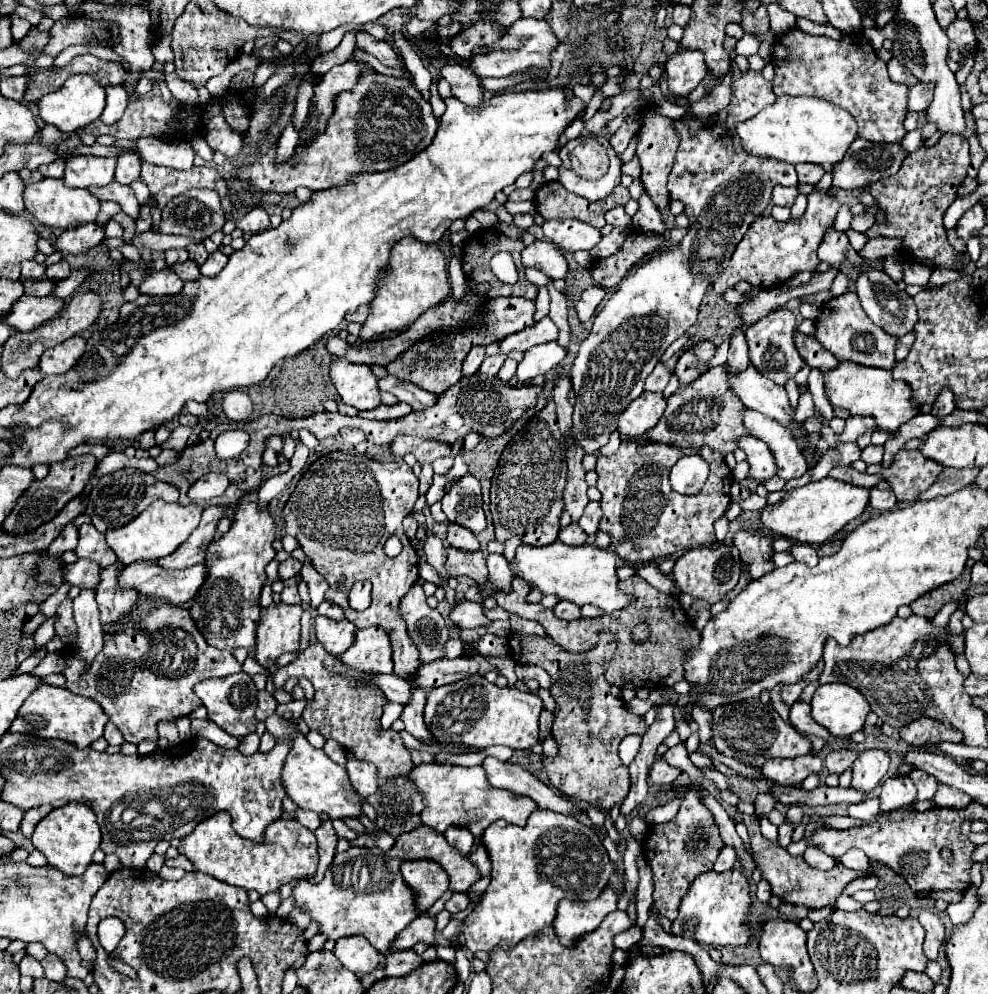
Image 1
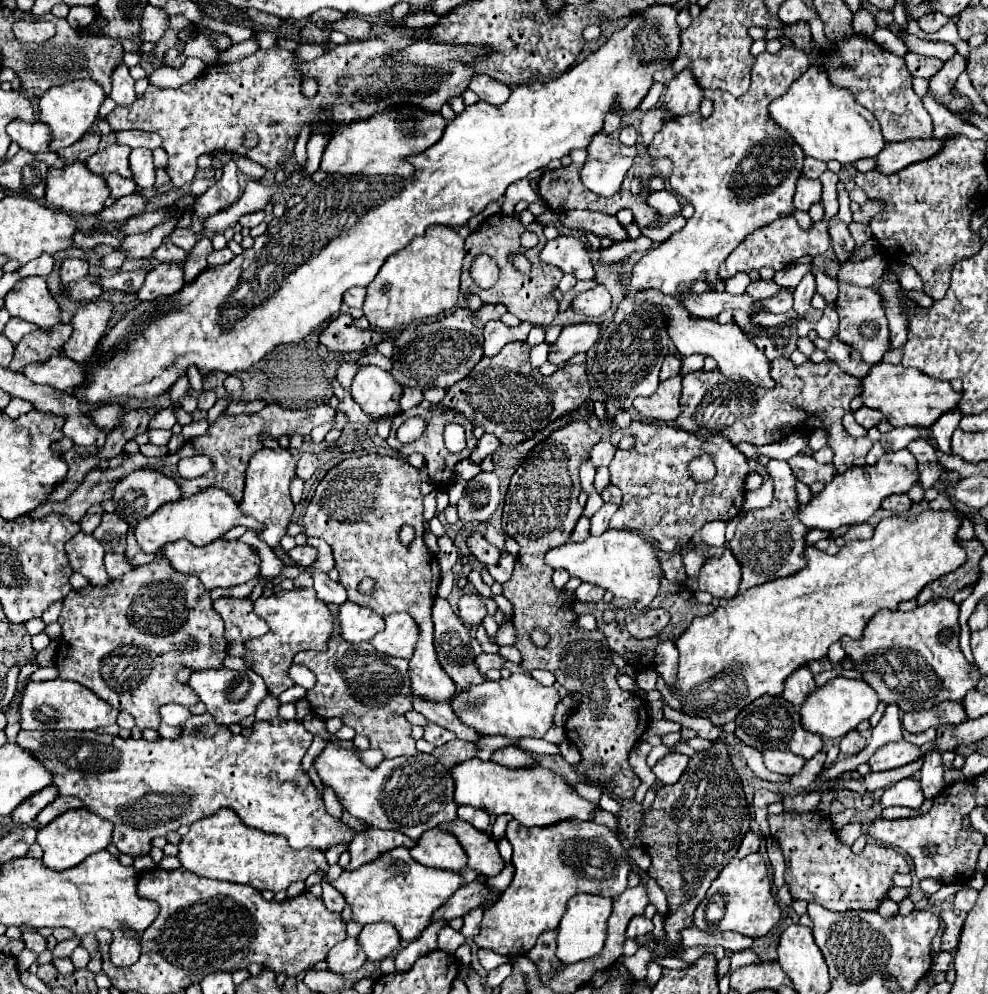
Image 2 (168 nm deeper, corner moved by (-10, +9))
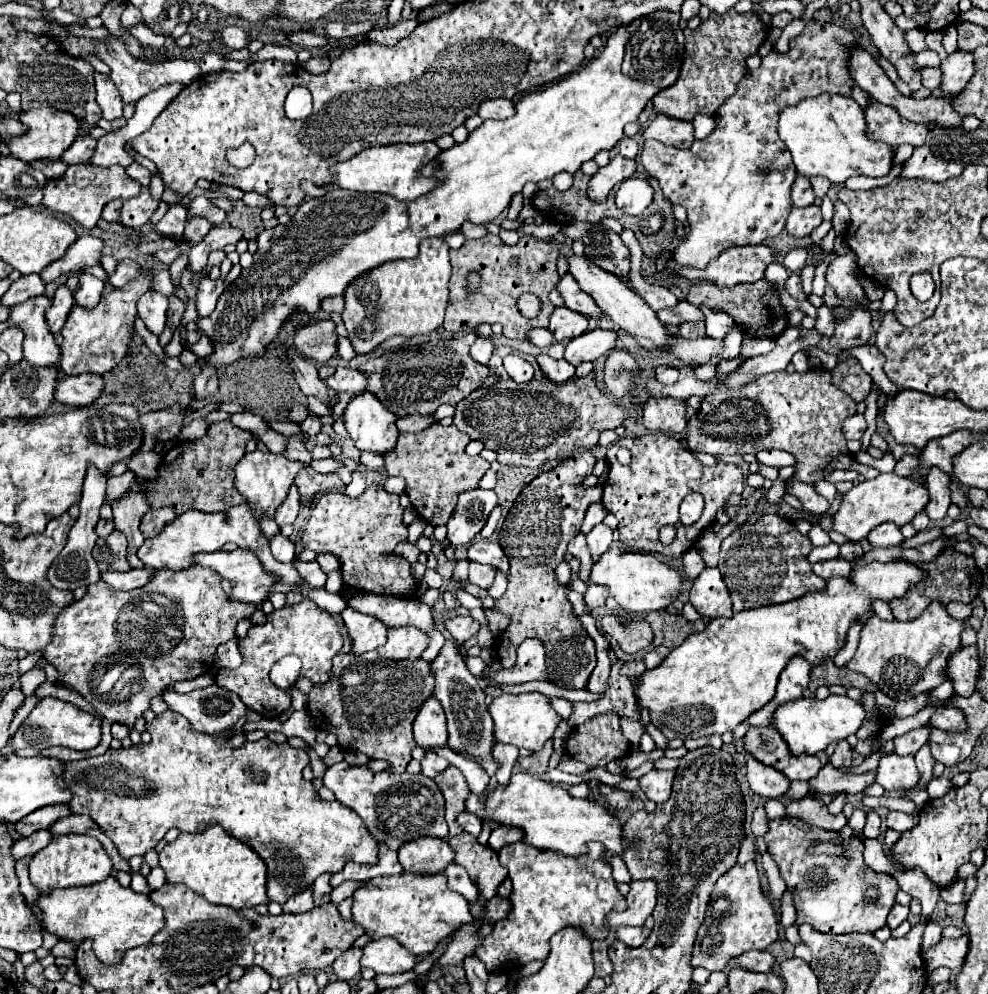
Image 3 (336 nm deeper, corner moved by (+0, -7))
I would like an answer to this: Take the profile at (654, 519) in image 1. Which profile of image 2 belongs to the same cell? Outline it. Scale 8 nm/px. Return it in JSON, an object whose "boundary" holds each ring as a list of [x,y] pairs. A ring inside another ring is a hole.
{"boundary":[[[633,420],[629,428],[625,430],[613,430],[611,434],[611,442],[617,444],[623,434],[633,434],[637,438],[637,444],[633,450],[619,450],[613,458],[613,462],[609,464],[611,470],[611,484],[617,486],[623,492],[623,502],[621,508],[625,510],[625,526],[637,534],[649,536],[655,546],[663,552],[673,552],[677,548],[683,548],[687,544],[687,540],[701,530],[707,522],[713,520],[731,520],[733,516],[737,516],[743,508],[743,498],[745,498],[745,478],[749,474],[749,462],[747,458],[723,436],[715,436],[715,438],[699,438],[693,436],[691,432],[685,432],[681,428],[675,426],[667,426],[667,424],[647,424],[647,422],[639,422]],[[701,454],[711,454],[713,462],[715,462],[715,476],[709,482],[695,482],[687,470],[687,462],[701,456]]]}

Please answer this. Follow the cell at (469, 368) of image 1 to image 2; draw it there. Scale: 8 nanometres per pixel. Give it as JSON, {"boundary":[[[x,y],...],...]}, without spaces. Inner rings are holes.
{"boundary":[[[493,320],[493,322],[487,322],[485,324],[485,356],[495,356],[501,352],[501,348],[513,340],[527,340],[527,334],[533,326],[531,324],[525,324],[521,322],[517,328],[511,328],[511,326],[505,326],[503,322],[499,320]]]}

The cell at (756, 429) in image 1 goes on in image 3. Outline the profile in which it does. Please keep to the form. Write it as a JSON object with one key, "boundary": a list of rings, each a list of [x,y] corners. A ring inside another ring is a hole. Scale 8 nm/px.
{"boundary":[[[791,480],[791,482],[787,482],[787,492],[793,494],[793,496],[797,496],[799,502],[803,504],[803,508],[805,508],[807,512],[823,514],[823,512],[829,508],[827,500],[815,490],[813,484],[803,484],[803,482]]]}

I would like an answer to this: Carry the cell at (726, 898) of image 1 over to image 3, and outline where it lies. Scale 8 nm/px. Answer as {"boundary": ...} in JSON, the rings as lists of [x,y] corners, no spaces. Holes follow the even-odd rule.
{"boundary":[[[747,862],[745,866],[735,864],[715,884],[705,920],[697,932],[691,964],[703,966],[709,972],[723,970],[731,958],[747,950],[767,950],[767,946],[773,944],[775,940],[777,940],[775,910],[761,890],[759,872],[755,864],[753,862]]]}

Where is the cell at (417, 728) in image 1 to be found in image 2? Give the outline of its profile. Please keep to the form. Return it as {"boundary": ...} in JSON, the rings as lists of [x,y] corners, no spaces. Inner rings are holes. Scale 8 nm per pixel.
{"boundary":[[[429,724],[427,728],[425,728],[425,736],[423,736],[427,742],[431,742],[433,746],[443,746],[443,744],[447,744],[449,740],[455,740],[455,736],[453,736],[453,732],[449,732],[449,730],[445,730],[445,728],[441,728],[441,726],[437,726],[437,724]]]}

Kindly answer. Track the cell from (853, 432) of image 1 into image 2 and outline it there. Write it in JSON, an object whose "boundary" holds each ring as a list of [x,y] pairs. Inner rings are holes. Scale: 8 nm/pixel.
{"boundary":[[[861,406],[853,416],[855,416],[857,424],[861,424],[867,430],[873,428],[873,426],[877,426],[879,420],[881,420],[881,412],[877,412],[875,408],[867,408],[867,406]]]}

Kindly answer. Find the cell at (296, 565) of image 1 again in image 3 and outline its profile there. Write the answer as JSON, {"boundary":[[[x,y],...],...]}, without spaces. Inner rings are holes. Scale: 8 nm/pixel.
{"boundary":[[[295,562],[295,568],[299,570],[299,574],[315,588],[321,588],[325,586],[325,580],[327,576],[321,572],[319,564],[317,562]]]}

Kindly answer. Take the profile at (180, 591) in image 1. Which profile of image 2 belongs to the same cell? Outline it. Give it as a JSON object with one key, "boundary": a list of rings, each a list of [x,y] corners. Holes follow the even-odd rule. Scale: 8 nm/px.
{"boundary":[[[179,540],[175,544],[169,544],[161,550],[161,554],[165,554],[165,558],[171,560],[171,564],[183,572],[183,574],[191,574],[195,572],[201,582],[205,584],[205,588],[229,588],[229,586],[237,586],[237,584],[245,584],[251,578],[259,576],[259,554],[255,548],[247,546],[241,540],[215,540],[207,546],[193,546],[187,540]]]}

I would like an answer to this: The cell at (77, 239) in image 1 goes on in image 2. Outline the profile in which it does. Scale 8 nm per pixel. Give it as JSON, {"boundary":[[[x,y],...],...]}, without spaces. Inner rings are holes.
{"boundary":[[[133,192],[129,196],[123,196],[119,200],[115,200],[115,204],[111,208],[105,208],[99,216],[99,224],[121,224],[125,222],[129,216],[137,216],[141,212],[145,212],[147,206],[147,198],[143,198],[141,194]]]}

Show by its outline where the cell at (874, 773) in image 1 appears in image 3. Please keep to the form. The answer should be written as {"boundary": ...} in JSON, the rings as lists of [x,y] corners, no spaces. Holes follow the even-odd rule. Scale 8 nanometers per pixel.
{"boundary":[[[897,754],[881,756],[875,782],[881,784],[885,790],[915,788],[919,782],[919,772],[915,768],[913,756],[897,756]]]}

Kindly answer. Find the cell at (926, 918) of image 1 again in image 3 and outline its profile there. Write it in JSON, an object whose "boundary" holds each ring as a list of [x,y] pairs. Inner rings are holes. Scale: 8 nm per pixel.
{"boundary":[[[967,936],[943,938],[939,944],[935,944],[923,954],[923,960],[933,970],[939,966],[947,966],[953,972],[959,972],[963,966],[963,958],[967,954],[967,944],[969,944]]]}

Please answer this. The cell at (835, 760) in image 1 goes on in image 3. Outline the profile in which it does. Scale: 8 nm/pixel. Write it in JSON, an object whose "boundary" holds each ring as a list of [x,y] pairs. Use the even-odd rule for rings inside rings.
{"boundary":[[[841,740],[831,756],[831,764],[835,768],[849,768],[851,766],[851,746],[847,740]]]}

